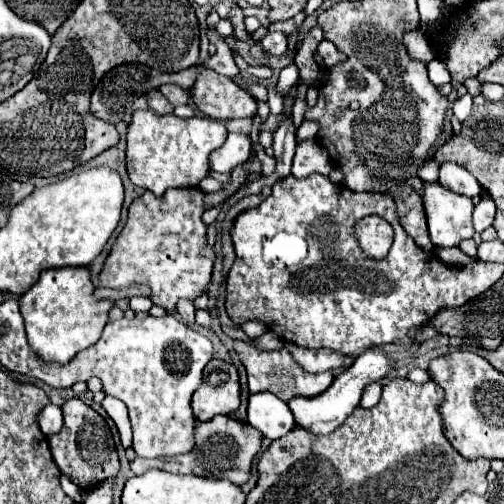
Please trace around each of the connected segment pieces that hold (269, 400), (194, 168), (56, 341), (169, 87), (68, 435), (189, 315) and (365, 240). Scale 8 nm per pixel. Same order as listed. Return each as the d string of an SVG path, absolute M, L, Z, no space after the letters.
M269 392L249 396L249 424L269 440L277 440L295 428L289 406Z
M135 110L127 128L127 172L135 186L161 196L169 188L195 188L209 174L207 156L223 146L227 128L213 118L159 116L153 110Z
M67 266L67 268L53 268L53 270L43 270L39 282L21 296L19 300L19 310L21 316L25 318L25 328L27 328L27 338L31 348L45 360L45 362L57 362L57 364L67 364L79 350L85 350L93 346L99 338L101 332L107 324L107 314L113 308L113 300L101 300L93 296L93 282L91 282L91 270L89 266Z
M165 84L165 86L161 86L159 90L167 96L167 100L169 100L173 106L187 104L187 100L189 100L189 96L191 96L189 90L183 90L183 88L177 86L177 84Z
M79 398L67 400L61 408L63 408L65 424L61 432L49 436L49 448L53 460L57 462L61 472L71 476L73 484L77 484L83 490L93 490L101 480L105 480L107 476L115 476L119 472L119 458L111 430L107 422L93 408L83 404Z
M179 300L177 302L177 312L181 314L181 320L185 324L193 324L195 322L195 306L191 300Z
M377 215L362 218L362 224L357 222L355 234L363 252L375 260L385 258L393 244L394 232L391 225Z

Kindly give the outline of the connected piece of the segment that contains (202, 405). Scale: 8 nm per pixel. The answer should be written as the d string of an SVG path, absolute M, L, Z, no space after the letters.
M209 360L201 386L193 394L191 406L199 422L207 422L217 414L235 412L239 408L237 368L223 360Z

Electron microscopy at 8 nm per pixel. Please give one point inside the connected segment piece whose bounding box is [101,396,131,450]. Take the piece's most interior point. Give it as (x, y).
(114, 407)

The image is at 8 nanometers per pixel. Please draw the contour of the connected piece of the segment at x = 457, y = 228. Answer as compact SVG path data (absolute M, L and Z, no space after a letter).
M423 182L423 208L427 214L429 236L435 246L457 246L465 238L473 238L471 224L473 202L461 194L449 192L439 182Z

